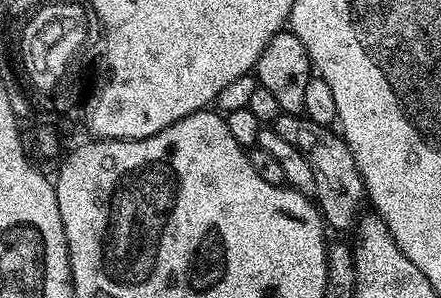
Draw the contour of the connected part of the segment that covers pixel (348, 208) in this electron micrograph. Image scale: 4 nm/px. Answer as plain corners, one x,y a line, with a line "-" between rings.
300,113
298,115
279,114
275,118
273,129
277,137
289,141
297,153
309,161
313,169
313,177
317,181
317,193
314,198
317,200
317,206
323,213
323,217
328,228
335,231
350,232
356,226
361,212
365,207
367,196
367,187
363,183
361,173
357,169
357,161
353,161
353,153
349,145
344,141
342,134
338,130
317,125
317,121
307,118

